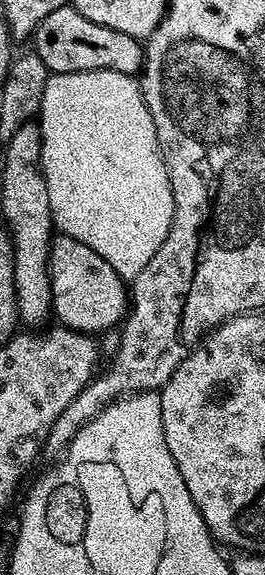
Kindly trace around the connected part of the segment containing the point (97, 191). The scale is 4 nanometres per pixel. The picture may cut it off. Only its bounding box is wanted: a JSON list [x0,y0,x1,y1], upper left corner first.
[39,70,173,282]

